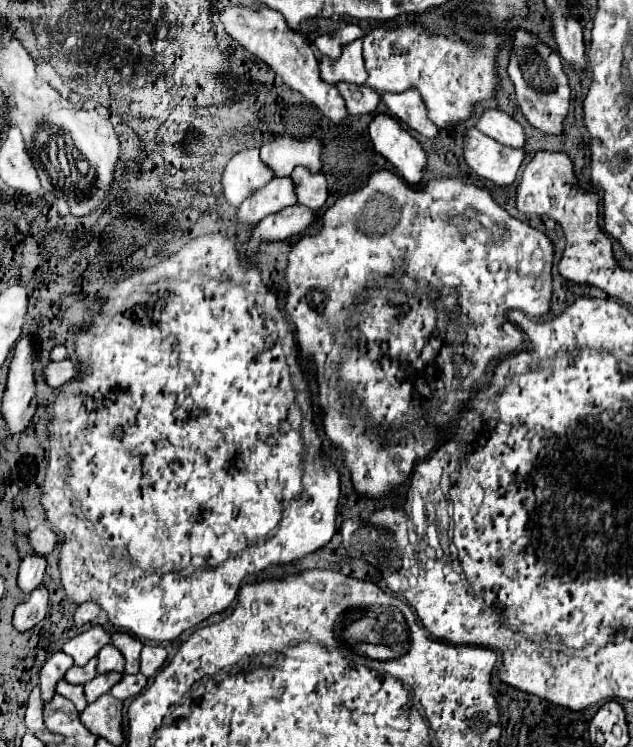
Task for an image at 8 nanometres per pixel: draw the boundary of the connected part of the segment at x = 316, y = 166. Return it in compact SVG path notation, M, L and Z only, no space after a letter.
M279 135L261 147L261 161L267 163L277 177L291 175L297 165L305 165L309 171L317 173L321 169L321 139Z

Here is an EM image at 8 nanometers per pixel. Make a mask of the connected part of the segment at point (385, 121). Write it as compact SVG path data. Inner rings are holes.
M375 115L369 125L369 135L375 151L383 155L409 185L419 185L423 181L427 153L419 141L401 129L393 117Z

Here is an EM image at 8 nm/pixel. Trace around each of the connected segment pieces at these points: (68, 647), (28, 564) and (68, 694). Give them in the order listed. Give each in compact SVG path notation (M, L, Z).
M95 625L89 631L85 631L85 633L73 637L71 641L67 641L63 645L63 651L73 657L75 665L81 667L89 659L93 659L101 651L101 647L105 647L107 643L111 643L109 633L101 625Z
M27 555L21 561L19 575L17 575L17 585L19 585L19 589L23 591L25 597L29 597L29 593L41 585L43 573L45 573L45 559L43 557Z
M63 679L63 681L59 681L59 685L57 685L57 693L63 695L65 699L73 701L79 711L83 711L83 709L87 707L87 699L85 699L85 695L83 695L83 685L71 685L71 683L67 683L67 681Z

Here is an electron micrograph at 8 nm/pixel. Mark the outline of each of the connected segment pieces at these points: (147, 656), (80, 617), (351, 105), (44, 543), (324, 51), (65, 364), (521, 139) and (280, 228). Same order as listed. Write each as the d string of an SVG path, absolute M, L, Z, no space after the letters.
M145 645L141 651L141 673L153 677L167 659L167 651L159 645Z
M83 603L83 605L79 605L79 607L75 609L73 621L75 621L75 625L77 625L77 627L87 625L87 623L93 623L93 621L97 619L99 611L101 611L101 609L99 609L99 605L95 605L95 603Z
M337 83L335 87L343 95L343 99L347 103L349 115L369 115L369 113L375 113L375 109L377 109L377 105L381 101L381 95L377 91L373 91L371 87L367 87L367 85L355 87L351 83Z
M37 525L33 531L29 531L27 537L29 537L29 545L33 547L33 551L41 555L51 553L57 545L57 535L47 525Z
M347 24L330 34L319 35L314 40L314 45L321 51L321 55L331 57L331 59L339 59L341 49L355 41L357 37L363 37L363 31L355 24Z
M63 359L63 361L51 361L45 369L43 369L43 379L49 387L57 389L61 387L63 383L71 381L77 373L77 365L71 361L71 359Z
M487 109L477 121L477 129L487 137L495 139L497 143L503 143L515 149L523 149L527 141L523 127L513 117L509 117L499 109Z
M293 205L275 215L265 217L253 231L247 255L251 257L257 251L259 243L263 241L279 241L303 233L313 221L315 221L315 211L303 205Z

